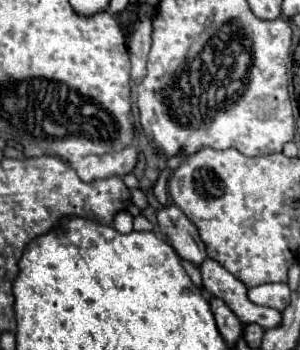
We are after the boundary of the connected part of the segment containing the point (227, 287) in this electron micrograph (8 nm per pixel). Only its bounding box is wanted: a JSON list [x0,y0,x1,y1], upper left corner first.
[201,259,281,329]

